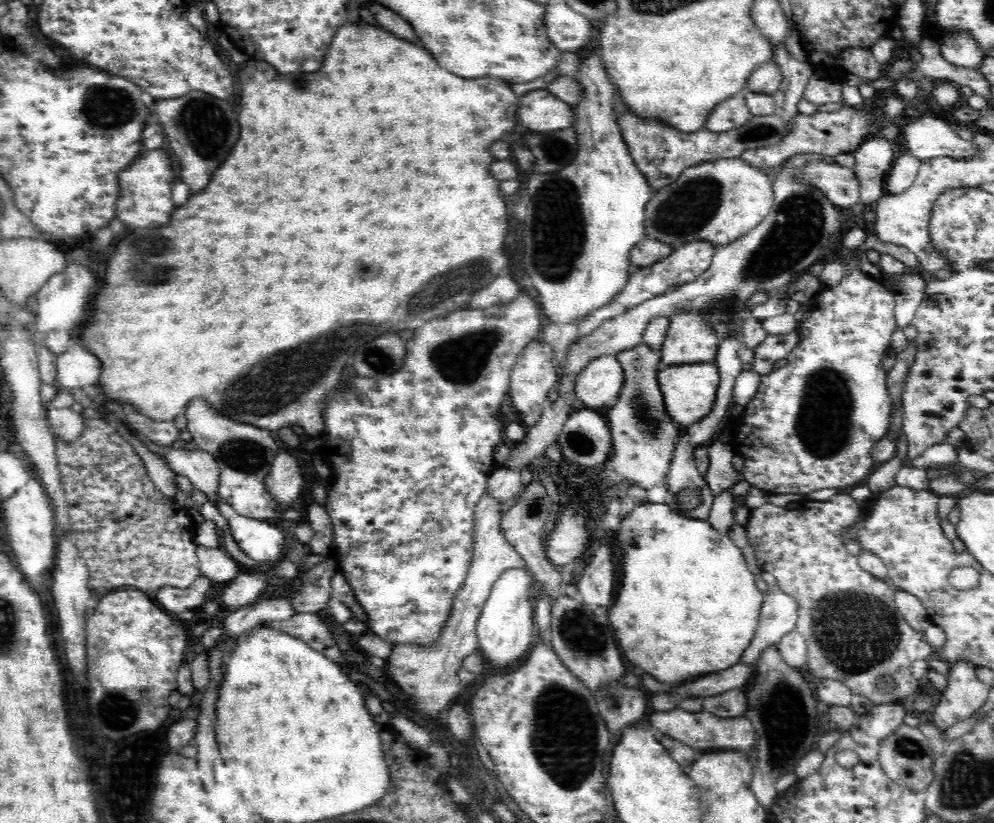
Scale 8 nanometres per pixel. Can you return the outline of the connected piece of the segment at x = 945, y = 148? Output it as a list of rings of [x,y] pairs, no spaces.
[[[940,116],[904,119],[901,148],[922,161],[938,156],[970,158],[976,154],[976,145],[958,137]]]

